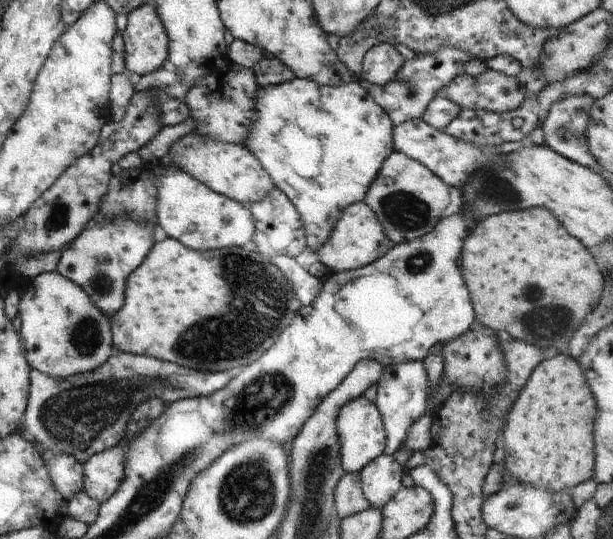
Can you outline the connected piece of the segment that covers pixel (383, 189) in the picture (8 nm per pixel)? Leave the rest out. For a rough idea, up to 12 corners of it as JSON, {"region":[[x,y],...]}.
{"region":[[395,149],[363,202],[395,246],[420,239],[448,186]]}

